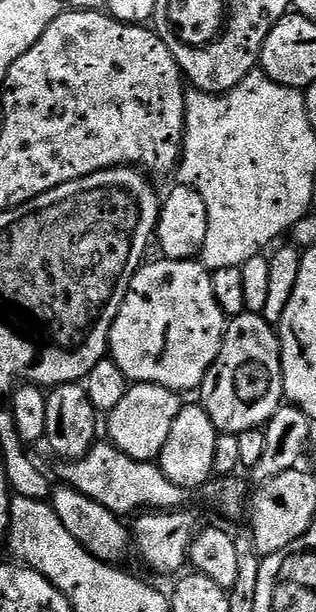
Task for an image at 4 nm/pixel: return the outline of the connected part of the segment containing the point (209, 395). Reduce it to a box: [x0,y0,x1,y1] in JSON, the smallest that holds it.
[198,312,284,434]

